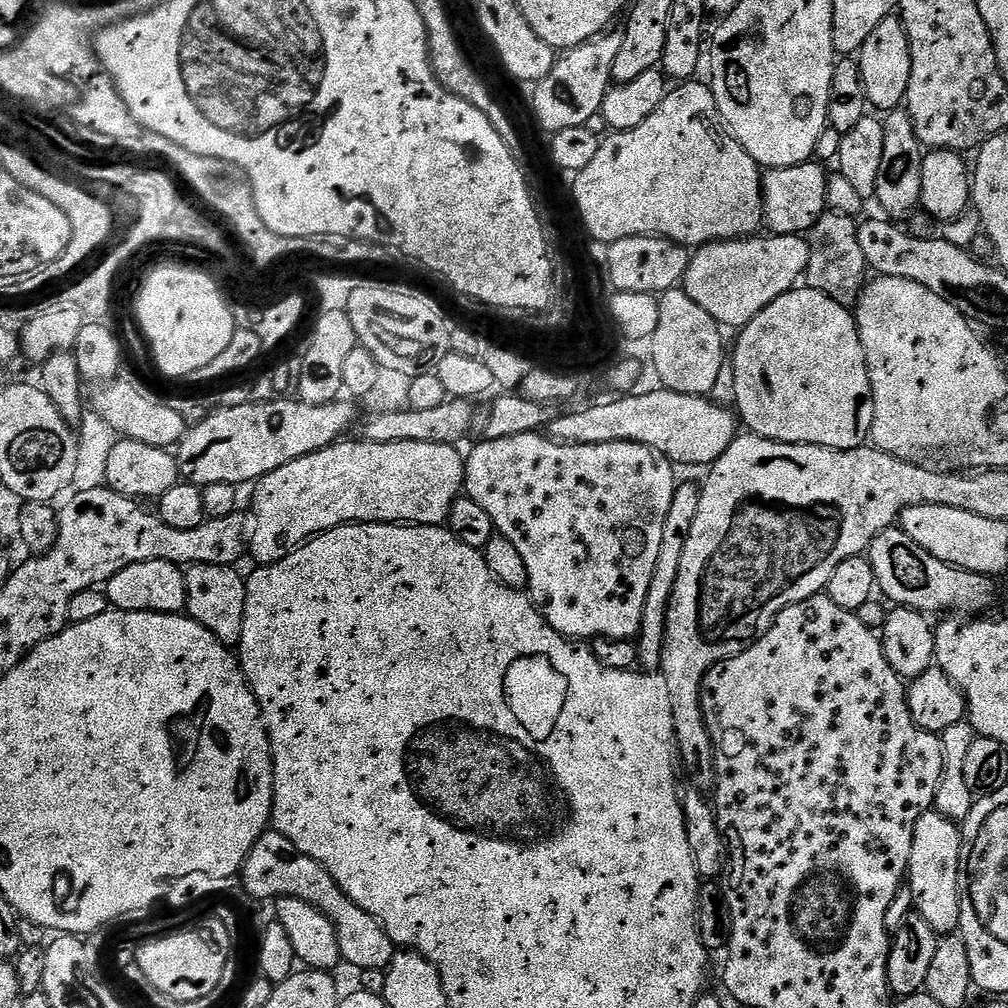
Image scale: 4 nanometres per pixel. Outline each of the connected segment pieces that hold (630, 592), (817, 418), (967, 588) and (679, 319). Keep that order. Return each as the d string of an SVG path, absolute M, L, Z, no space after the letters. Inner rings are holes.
M540 432L514 434L510 438L481 439L479 443L472 453L467 453L464 461L463 491L474 502L478 502L478 506L482 506L486 514L490 514L493 529L510 542L514 542L518 554L522 554L522 562L526 562L528 575L526 591L532 597L536 609L548 619L548 625L558 634L577 642L588 642L597 636L632 640L640 630L642 606L646 606L646 593L650 590L650 578L654 578L658 549L662 546L662 526L666 526L666 514L670 514L670 502L674 502L678 477L672 461L645 444L625 440L601 444L560 444L551 436Z
M796 286L792 291L786 292L774 298L762 314L755 316L748 325L739 329L736 340L736 349L731 349L730 362L734 366L734 394L736 402L735 411L749 433L761 436L767 440L777 440L783 444L817 444L827 448L838 450L850 450L851 448L865 447L866 441L872 435L872 423L874 422L874 398L870 386L870 374L866 366L866 354L860 341L860 331L856 325L855 315L847 307L840 305L834 298L820 293L816 289L807 286Z
M893 526L886 529L885 532L877 534L872 539L872 544L868 547L866 555L874 570L877 589L881 593L884 591L885 597L883 596L883 599L885 601L893 600L891 603L901 608L912 608L915 612L925 614L933 614L932 612L944 612L940 614L984 614L987 613L984 611L996 600L996 588L992 585L995 584L993 577L967 572L961 568L950 566L939 558L934 558L934 554L922 550L922 546L918 546L918 542L914 542L914 538L910 538L910 534L906 534L898 526Z
M677 286L663 293L659 297L658 328L650 339L652 345L652 364L656 367L659 383L672 392L690 394L691 396L708 396L714 390L714 382L718 379L718 370L726 362L726 348L724 352L724 336L721 325L717 324L690 294L684 292L683 287Z

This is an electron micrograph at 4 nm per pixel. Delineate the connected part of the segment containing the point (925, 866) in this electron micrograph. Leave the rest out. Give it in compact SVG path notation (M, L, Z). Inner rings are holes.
M931 811L918 818L906 886L912 891L915 912L938 934L952 934L960 927L960 833L961 825L941 812Z

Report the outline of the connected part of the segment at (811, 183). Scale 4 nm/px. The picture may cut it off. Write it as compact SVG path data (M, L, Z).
M809 162L798 166L786 166L785 168L770 168L763 173L762 183L764 186L764 224L767 231L775 235L807 234L815 223L818 222L828 208L826 202L826 186L828 185L829 173L824 172L825 165L820 162Z

